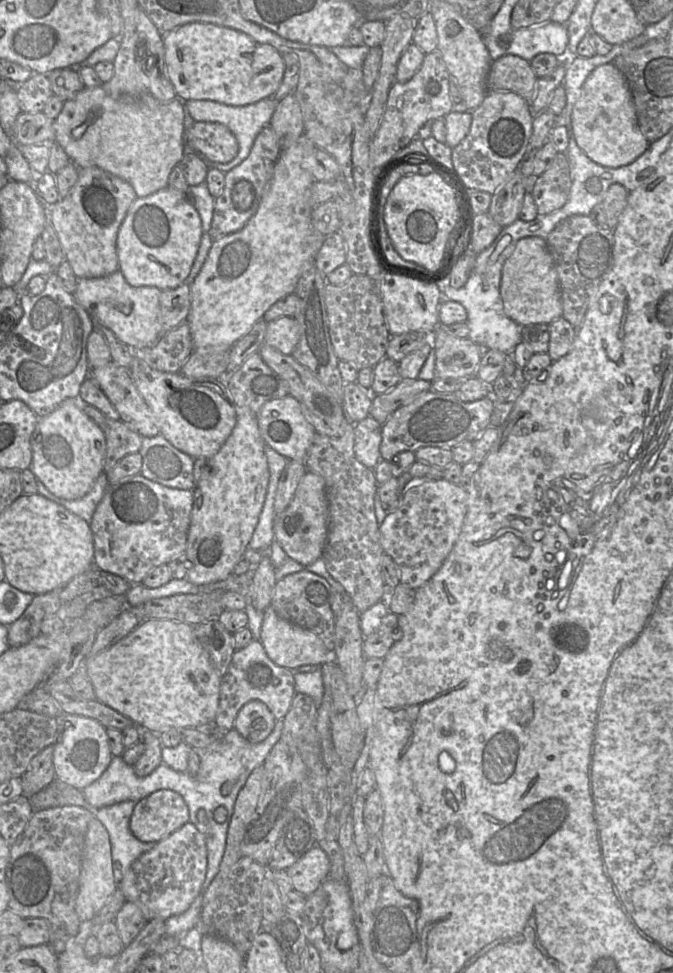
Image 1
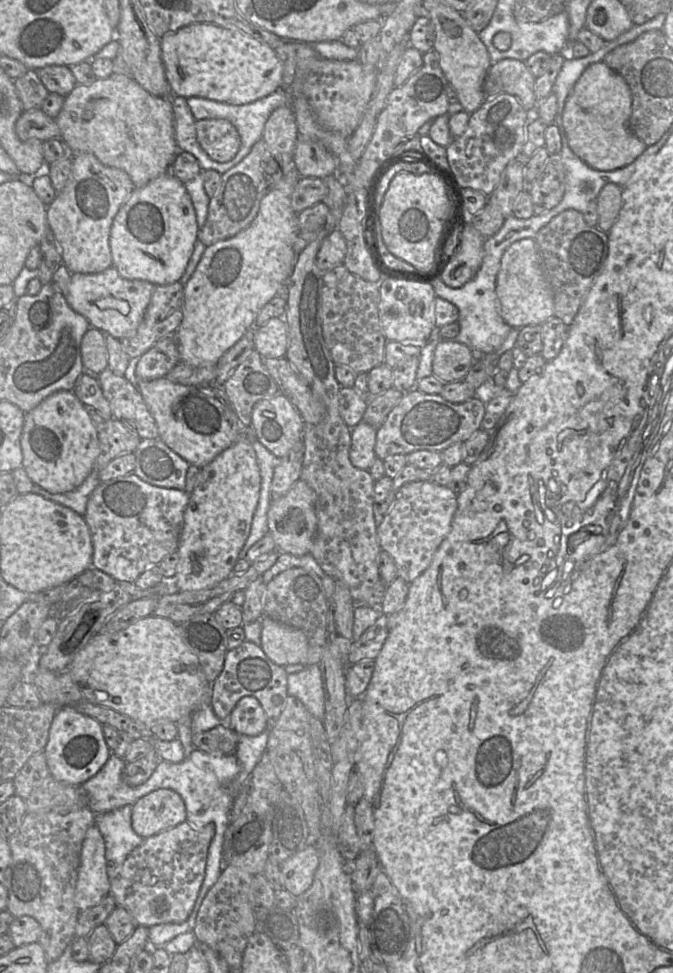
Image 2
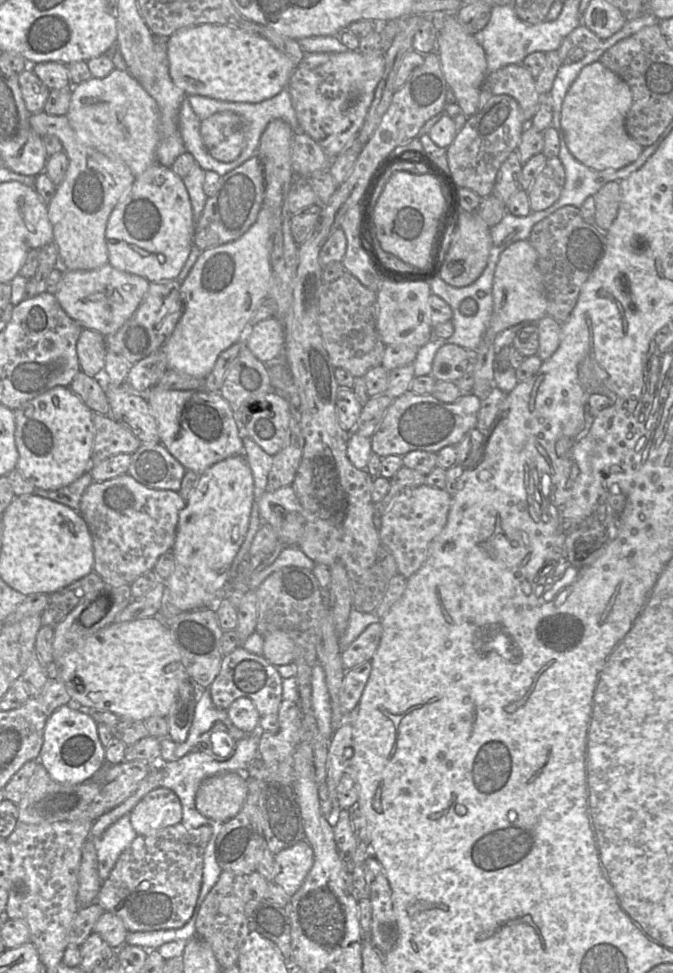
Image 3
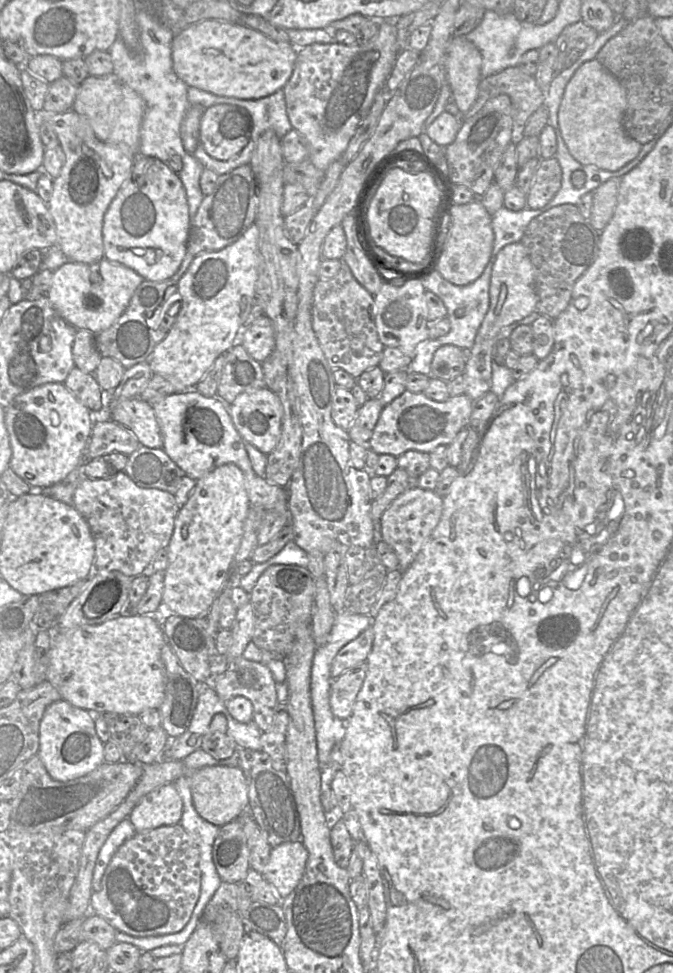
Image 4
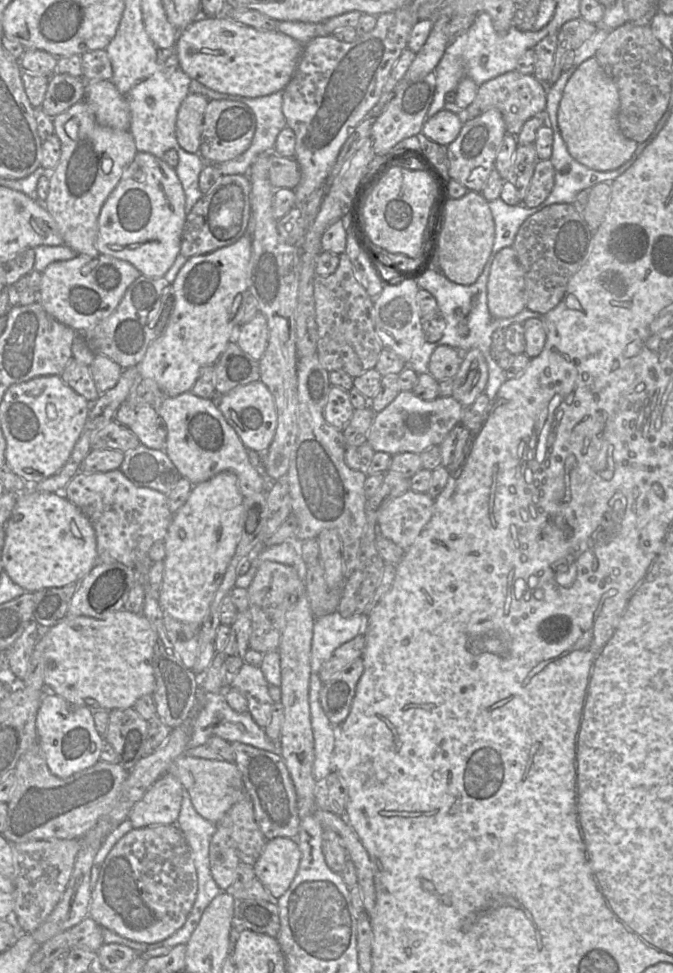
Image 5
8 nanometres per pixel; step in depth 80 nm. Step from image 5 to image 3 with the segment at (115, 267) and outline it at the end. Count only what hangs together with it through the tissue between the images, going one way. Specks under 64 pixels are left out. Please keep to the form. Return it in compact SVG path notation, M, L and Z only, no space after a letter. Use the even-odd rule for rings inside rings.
M107 263L90 271L63 271L54 296L66 314L84 329L108 336L115 333L134 314L149 285L147 279L117 270Z

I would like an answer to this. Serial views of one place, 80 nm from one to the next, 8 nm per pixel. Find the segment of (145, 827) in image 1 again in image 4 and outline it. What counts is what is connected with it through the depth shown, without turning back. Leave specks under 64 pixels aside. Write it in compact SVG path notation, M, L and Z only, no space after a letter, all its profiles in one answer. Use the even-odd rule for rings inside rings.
M173 783L147 793L132 809L129 819L137 832L179 823L183 801Z

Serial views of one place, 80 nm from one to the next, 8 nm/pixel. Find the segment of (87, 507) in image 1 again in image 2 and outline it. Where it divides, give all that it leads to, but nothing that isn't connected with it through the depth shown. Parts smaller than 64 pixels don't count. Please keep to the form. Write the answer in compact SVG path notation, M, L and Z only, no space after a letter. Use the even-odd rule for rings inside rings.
M93 469L85 481L73 491L53 494L49 493L39 485L34 484L32 493L41 495L45 499L66 506L77 514L84 516L89 497L99 484L99 471Z

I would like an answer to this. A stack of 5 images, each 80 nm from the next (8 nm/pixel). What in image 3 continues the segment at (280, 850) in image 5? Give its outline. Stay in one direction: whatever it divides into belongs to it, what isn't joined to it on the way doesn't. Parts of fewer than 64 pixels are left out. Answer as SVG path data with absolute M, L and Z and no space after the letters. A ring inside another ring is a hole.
M304 839L274 855L275 877L273 883L279 885L287 895L292 896L301 887L314 863L310 844Z

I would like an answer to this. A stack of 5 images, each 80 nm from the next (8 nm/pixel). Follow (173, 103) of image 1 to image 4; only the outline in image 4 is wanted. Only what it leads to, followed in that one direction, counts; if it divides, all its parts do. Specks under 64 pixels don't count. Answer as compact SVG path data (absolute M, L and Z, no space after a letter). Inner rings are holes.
M115 73L88 76L80 85L72 109L90 123L96 137L109 144L124 144L135 156L140 155L140 130L146 102Z

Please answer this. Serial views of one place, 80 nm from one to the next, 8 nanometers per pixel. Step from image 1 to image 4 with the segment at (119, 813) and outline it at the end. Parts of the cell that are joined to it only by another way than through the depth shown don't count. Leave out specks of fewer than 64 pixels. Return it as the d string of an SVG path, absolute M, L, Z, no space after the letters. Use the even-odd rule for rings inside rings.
M129 817L123 819L110 833L101 847L94 867L92 886L94 891L100 890L100 882L105 870L118 848L132 838L137 831Z

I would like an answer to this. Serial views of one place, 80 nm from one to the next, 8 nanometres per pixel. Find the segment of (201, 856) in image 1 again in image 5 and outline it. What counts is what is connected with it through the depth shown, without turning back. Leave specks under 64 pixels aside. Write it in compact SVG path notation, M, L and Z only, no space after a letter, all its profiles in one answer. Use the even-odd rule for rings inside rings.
M176 823L133 828L106 856L92 890L89 916L124 938L152 944L169 938L184 925L197 891L192 851Z

